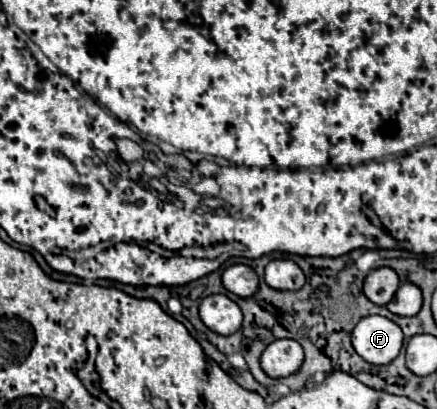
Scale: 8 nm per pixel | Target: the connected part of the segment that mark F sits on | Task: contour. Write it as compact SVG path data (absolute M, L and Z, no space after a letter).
M382 315L362 317L352 331L352 345L356 353L374 365L386 365L396 359L402 343L402 329Z

